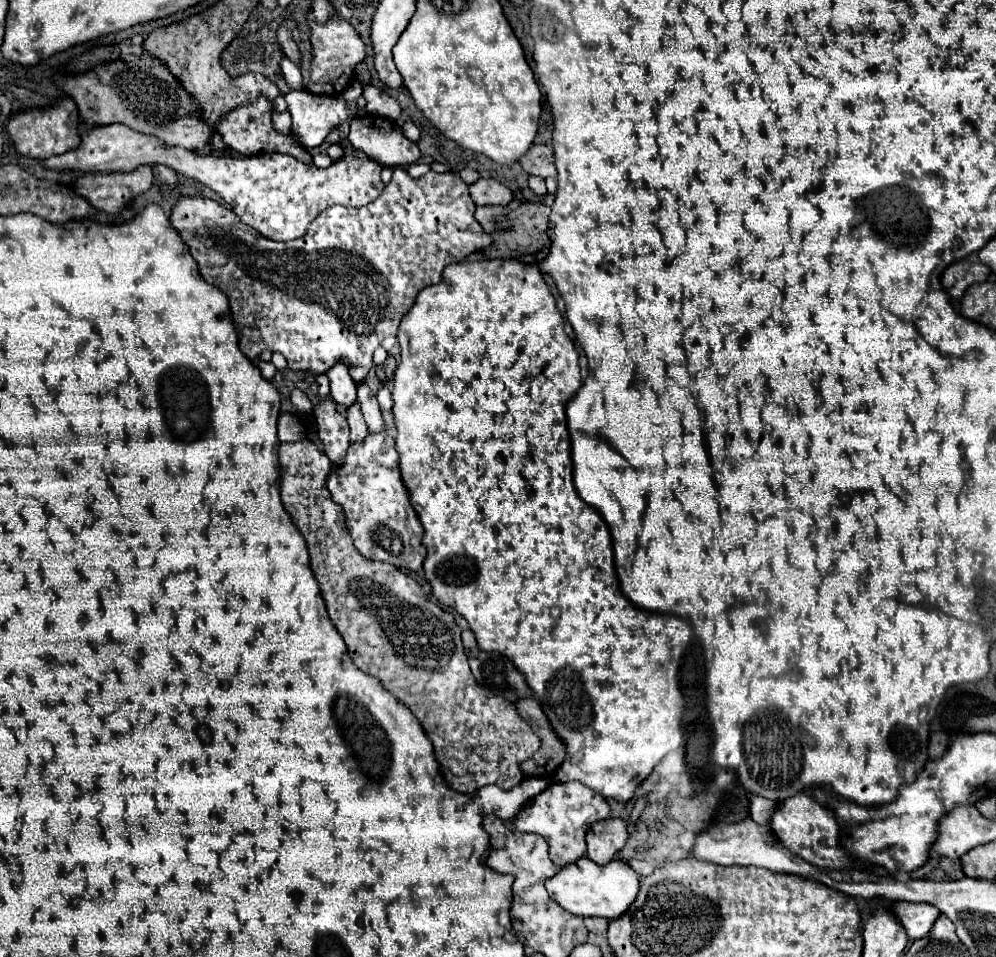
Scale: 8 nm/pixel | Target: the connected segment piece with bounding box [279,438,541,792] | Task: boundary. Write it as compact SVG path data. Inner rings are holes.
M309 438L281 444L279 464L281 502L307 540L311 568L321 586L329 618L335 624L337 632L343 636L357 668L381 680L381 684L417 716L435 746L437 762L441 764L443 776L453 790L473 792L489 784L499 784L501 788L519 786L523 782L523 772L519 766L521 762L529 760L529 756L537 752L537 748L541 748L541 740L517 714L513 704L509 704L501 696L493 696L489 690L481 688L475 682L461 642L461 628L455 624L453 614L435 604L423 592L423 588L397 566L371 562L369 558L359 554L359 550L353 546L353 538L345 528L345 514L341 512L341 506L329 496L325 484L331 462Z

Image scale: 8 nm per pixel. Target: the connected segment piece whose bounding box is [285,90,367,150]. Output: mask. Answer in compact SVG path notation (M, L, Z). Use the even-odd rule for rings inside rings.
M291 90L285 96L285 100L287 100L287 108L289 108L291 116L293 116L293 128L291 130L293 130L293 134L297 136L297 140L307 150L311 150L315 146L321 146L325 142L325 138L329 136L329 132L333 128L337 128L339 124L343 124L343 122L347 122L351 118L357 118L357 116L365 116L367 114L365 108L363 110L359 110L359 108L351 110L347 106L347 102L345 102L343 96L321 96L321 94L313 96L307 90Z

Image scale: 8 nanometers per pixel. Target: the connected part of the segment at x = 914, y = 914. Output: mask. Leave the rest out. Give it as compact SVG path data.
M893 902L891 912L905 926L905 932L911 940L923 938L929 934L933 922L941 914L931 904L915 904L915 902Z

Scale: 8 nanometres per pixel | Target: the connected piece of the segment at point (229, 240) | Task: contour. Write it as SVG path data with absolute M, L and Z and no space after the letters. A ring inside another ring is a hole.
M395 166L391 182L377 200L361 208L329 206L311 222L303 238L291 242L267 240L245 226L229 206L199 196L177 198L171 224L189 246L199 274L227 294L239 346L249 360L257 362L263 350L281 352L291 370L313 374L325 374L333 364L343 362L353 382L361 384L373 366L373 350L383 338L397 334L399 322L419 290L437 284L445 266L491 244L473 212L475 202L457 174L427 172L421 178L411 178L405 168Z

